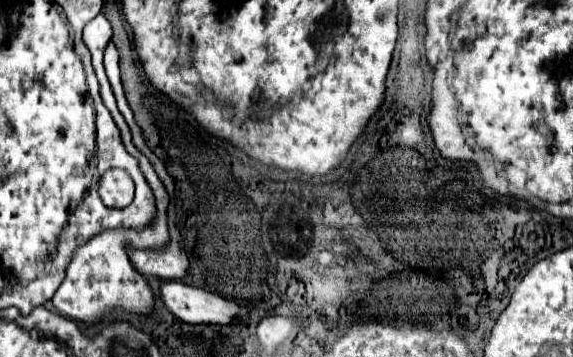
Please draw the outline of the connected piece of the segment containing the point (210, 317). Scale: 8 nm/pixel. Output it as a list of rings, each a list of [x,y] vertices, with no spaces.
[[[163,281],[161,301],[177,319],[185,323],[229,325],[237,321],[237,317],[239,321],[247,317],[247,309],[237,307],[221,295],[185,285],[183,281]]]

